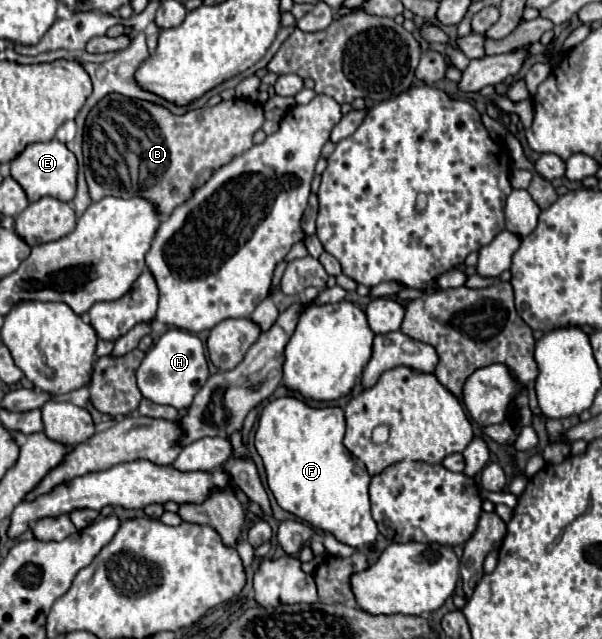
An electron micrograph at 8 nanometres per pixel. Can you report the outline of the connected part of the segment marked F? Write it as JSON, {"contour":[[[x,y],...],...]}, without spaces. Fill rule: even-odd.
{"contour":[[[280,397],[262,409],[254,445],[264,461],[268,487],[284,511],[314,529],[332,533],[356,551],[374,549],[378,527],[370,515],[370,475],[344,447],[344,431],[346,423],[340,407],[312,409],[296,397]],[[356,467],[360,473],[354,471]]]}

